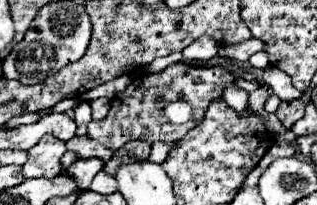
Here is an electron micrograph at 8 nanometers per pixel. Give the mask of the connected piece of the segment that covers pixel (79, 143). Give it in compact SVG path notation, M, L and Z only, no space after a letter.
M75 136L73 140L67 142L67 150L73 152L79 160L99 158L99 160L107 162L115 154L113 150L107 150L107 146L101 146L99 142L93 142L89 136Z

